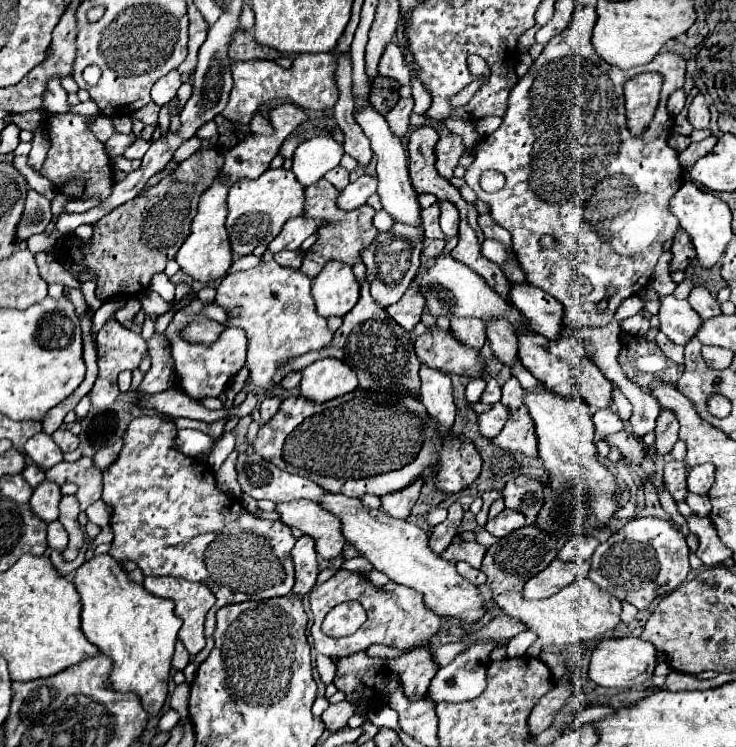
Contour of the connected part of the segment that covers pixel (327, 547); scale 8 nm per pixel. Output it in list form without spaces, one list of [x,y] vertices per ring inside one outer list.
[[[290,501],[276,505],[276,511],[282,515],[282,523],[288,527],[298,527],[316,541],[316,551],[324,559],[342,557],[346,539],[342,537],[342,523],[334,513],[324,511],[320,503],[314,501]]]

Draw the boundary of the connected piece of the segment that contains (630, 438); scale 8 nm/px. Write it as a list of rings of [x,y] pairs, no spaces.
[[[618,431],[618,433],[610,435],[610,437],[606,437],[604,441],[606,441],[610,447],[620,449],[620,453],[622,453],[628,461],[640,463],[648,473],[654,473],[654,463],[644,457],[644,453],[642,453],[642,443],[638,443],[632,433],[628,433],[628,431]]]

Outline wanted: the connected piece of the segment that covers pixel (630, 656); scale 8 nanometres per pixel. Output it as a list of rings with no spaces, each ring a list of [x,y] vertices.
[[[624,637],[624,639],[602,639],[590,659],[590,679],[602,687],[632,689],[642,685],[654,675],[656,669],[656,649],[644,639]]]

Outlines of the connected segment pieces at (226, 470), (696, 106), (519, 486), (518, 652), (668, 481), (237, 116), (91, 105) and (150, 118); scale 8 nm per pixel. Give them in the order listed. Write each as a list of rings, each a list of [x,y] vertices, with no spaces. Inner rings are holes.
[[[232,451],[228,455],[228,459],[222,463],[222,467],[216,471],[216,483],[218,489],[238,497],[240,495],[240,485],[238,485],[238,471],[236,471],[236,459],[238,459],[238,451]]]
[[[698,93],[688,105],[688,119],[696,129],[704,129],[710,123],[710,105],[704,93]]]
[[[516,477],[506,483],[502,491],[504,503],[508,509],[514,509],[522,513],[528,523],[532,523],[542,509],[544,503],[544,487],[540,481],[530,479],[530,477]]]
[[[530,629],[518,633],[518,635],[512,637],[512,639],[508,641],[508,645],[506,645],[506,653],[508,653],[508,657],[522,657],[522,655],[526,653],[526,649],[528,649],[536,639],[538,639],[536,633],[530,631]]]
[[[668,461],[664,465],[664,487],[676,499],[684,501],[686,497],[686,467],[680,461]]]
[[[318,53],[318,55],[298,55],[292,61],[290,69],[284,69],[276,65],[274,61],[238,61],[232,63],[232,77],[234,77],[234,89],[230,93],[228,105],[222,111],[222,115],[230,121],[238,121],[246,125],[256,109],[262,109],[264,105],[272,101],[290,99],[292,103],[308,109],[330,109],[334,107],[338,99],[338,89],[334,83],[334,55],[330,53]]]
[[[88,100],[84,103],[79,103],[77,105],[71,106],[71,113],[81,114],[86,117],[96,116],[101,114],[100,109],[96,105],[96,103],[92,100]]]
[[[152,101],[148,103],[148,105],[144,105],[142,109],[138,109],[132,117],[134,119],[138,119],[138,121],[142,121],[144,125],[152,125],[152,123],[156,123],[158,121],[158,113],[160,113],[160,107],[158,105],[154,105]]]

